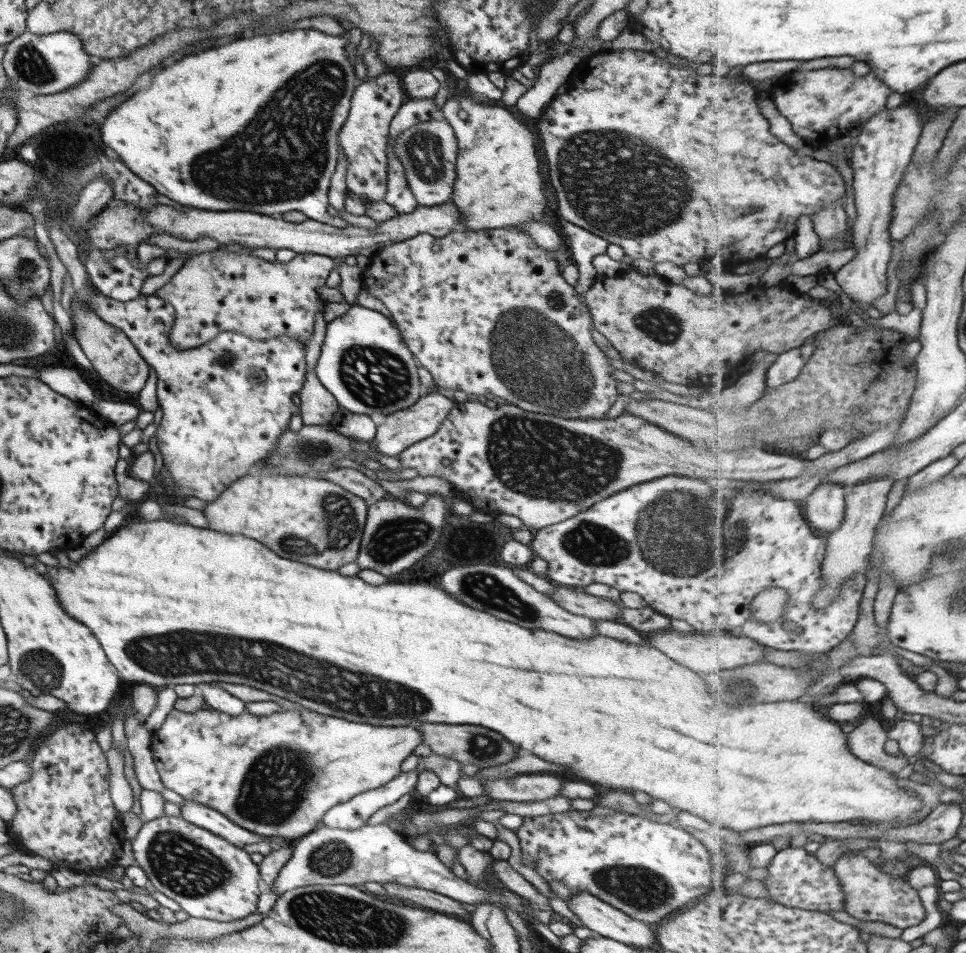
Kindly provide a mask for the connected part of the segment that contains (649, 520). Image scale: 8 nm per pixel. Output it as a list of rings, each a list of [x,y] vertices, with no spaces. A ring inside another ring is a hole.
[[[668,475],[665,477],[660,477],[654,480],[650,480],[648,482],[642,482],[640,484],[636,484],[634,486],[631,486],[630,488],[627,488],[626,490],[621,490],[620,492],[617,492],[616,494],[613,494],[612,496],[609,496],[608,498],[605,498],[604,500],[601,500],[600,502],[597,502],[594,506],[591,506],[588,508],[588,510],[585,510],[584,512],[577,513],[576,516],[573,516],[572,518],[569,518],[568,520],[557,522],[556,524],[545,526],[544,528],[537,529],[534,532],[534,540],[532,541],[532,550],[535,556],[538,558],[542,558],[542,560],[546,560],[548,564],[548,572],[546,573],[546,578],[552,581],[554,581],[558,585],[563,586],[573,586],[573,587],[587,587],[590,584],[594,583],[600,583],[608,585],[612,588],[615,588],[620,593],[622,592],[633,592],[638,595],[640,595],[642,598],[644,598],[644,601],[646,601],[646,604],[648,604],[649,608],[652,608],[653,610],[656,610],[659,614],[662,614],[663,616],[670,617],[671,619],[678,619],[678,620],[684,620],[684,622],[690,624],[690,626],[695,628],[695,631],[697,630],[730,630],[730,632],[736,632],[736,630],[742,630],[744,628],[744,624],[748,622],[748,618],[750,618],[750,614],[752,614],[752,610],[750,610],[750,606],[752,606],[752,602],[756,600],[760,594],[766,590],[774,589],[774,588],[784,588],[788,589],[790,591],[790,594],[794,594],[794,592],[798,592],[798,590],[802,590],[804,588],[804,584],[810,580],[810,578],[814,578],[814,580],[818,580],[820,576],[822,576],[822,571],[824,570],[824,564],[827,555],[829,554],[829,537],[826,537],[826,534],[819,534],[819,529],[812,528],[812,524],[810,522],[810,519],[807,517],[807,506],[803,505],[803,501],[795,501],[794,499],[785,500],[780,498],[776,498],[776,502],[746,502],[746,498],[754,498],[754,494],[758,494],[758,491],[754,490],[712,490],[710,488],[710,484],[712,482],[709,482],[707,480],[704,480],[702,482],[701,479],[694,480],[693,478],[678,478],[679,475],[672,476]],[[712,550],[742,550],[742,552],[736,552],[736,554],[716,554],[716,552],[712,552]]]

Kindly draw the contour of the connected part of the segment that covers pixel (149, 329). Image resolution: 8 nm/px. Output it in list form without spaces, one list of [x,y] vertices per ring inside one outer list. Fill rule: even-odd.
[[[52,209],[47,210],[47,226],[46,231],[49,233],[49,238],[56,247],[56,252],[63,262],[64,266],[67,268],[67,274],[71,276],[74,290],[76,296],[82,300],[84,303],[87,302],[89,308],[94,310],[95,313],[104,321],[110,323],[112,326],[119,328],[122,332],[126,333],[126,336],[134,343],[134,346],[138,349],[138,352],[142,355],[142,358],[150,365],[150,368],[154,368],[157,374],[157,401],[160,406],[162,406],[162,420],[161,425],[157,427],[155,432],[155,437],[157,438],[157,446],[159,451],[163,456],[163,464],[173,476],[175,482],[173,482],[172,488],[177,495],[184,497],[194,497],[200,501],[215,500],[220,496],[224,489],[232,484],[239,476],[244,476],[245,474],[252,471],[251,467],[257,460],[262,460],[267,454],[270,454],[278,444],[279,436],[289,428],[290,418],[294,414],[299,413],[299,408],[296,404],[292,403],[292,396],[294,394],[299,394],[302,385],[304,384],[304,379],[306,377],[306,359],[304,347],[306,344],[295,340],[287,334],[281,334],[276,338],[269,338],[268,340],[254,340],[249,336],[240,334],[239,332],[221,332],[213,338],[210,342],[206,344],[190,347],[188,350],[180,349],[177,346],[172,346],[171,344],[171,330],[173,329],[175,323],[175,310],[174,307],[166,302],[163,298],[153,295],[140,295],[134,300],[129,300],[128,302],[120,302],[119,300],[114,300],[109,296],[104,296],[100,291],[96,290],[94,285],[91,284],[89,279],[89,274],[86,272],[85,266],[82,265],[80,261],[80,256],[78,256],[78,246],[74,240],[68,238],[64,235],[60,229],[58,229],[57,224],[55,224],[56,218],[59,216],[54,213]]]

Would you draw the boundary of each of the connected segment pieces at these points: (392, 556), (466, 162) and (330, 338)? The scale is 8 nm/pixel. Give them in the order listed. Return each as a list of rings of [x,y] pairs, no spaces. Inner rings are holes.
[[[429,495],[422,506],[412,506],[400,499],[382,499],[367,507],[367,521],[361,536],[356,564],[360,569],[380,572],[384,576],[400,574],[412,568],[436,548],[442,528],[446,526],[447,502],[439,495]]]
[[[450,98],[441,108],[441,115],[452,128],[459,151],[456,159],[457,181],[452,201],[461,210],[459,230],[478,230],[516,227],[529,220],[542,220],[548,210],[547,184],[540,176],[540,158],[536,150],[534,134],[512,112],[496,106],[474,104],[468,98]]]
[[[357,304],[327,323],[314,374],[336,397],[340,407],[354,414],[380,412],[388,416],[410,408],[422,396],[414,358],[394,322],[378,311]]]

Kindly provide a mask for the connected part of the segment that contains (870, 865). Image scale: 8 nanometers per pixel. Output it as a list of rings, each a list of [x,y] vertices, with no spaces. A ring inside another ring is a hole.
[[[866,855],[841,857],[836,863],[837,875],[845,887],[847,912],[862,921],[880,921],[906,930],[922,924],[929,915],[919,890],[910,882],[884,874]]]

